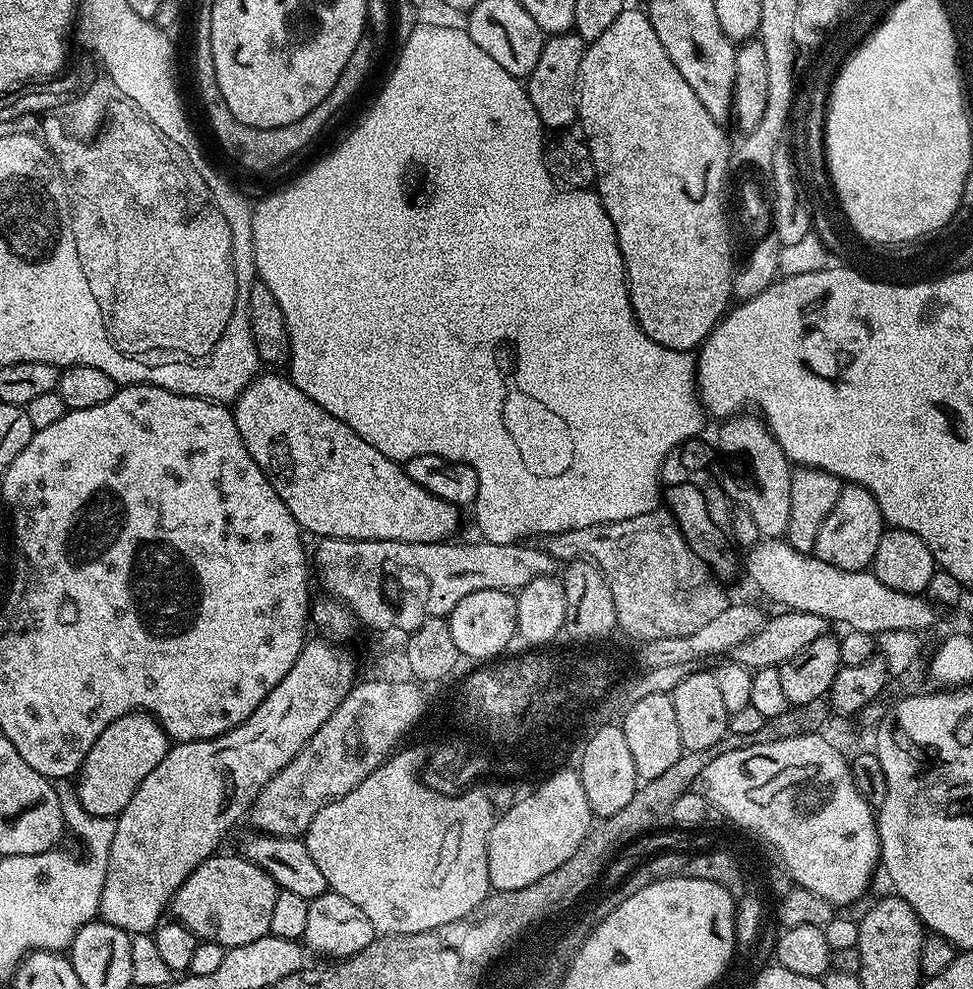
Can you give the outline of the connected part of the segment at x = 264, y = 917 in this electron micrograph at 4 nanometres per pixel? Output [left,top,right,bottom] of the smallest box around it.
[170,854,278,950]

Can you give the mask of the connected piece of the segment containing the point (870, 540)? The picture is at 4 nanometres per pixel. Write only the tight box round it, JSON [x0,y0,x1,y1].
[814,484,885,572]

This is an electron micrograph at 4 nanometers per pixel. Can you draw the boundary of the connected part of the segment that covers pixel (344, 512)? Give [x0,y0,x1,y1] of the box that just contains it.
[234,375,461,544]

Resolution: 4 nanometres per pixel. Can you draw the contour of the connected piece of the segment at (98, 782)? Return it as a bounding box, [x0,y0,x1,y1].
[74,712,169,816]

